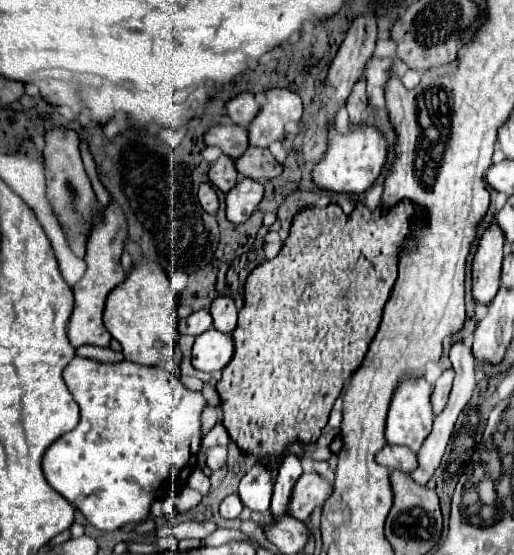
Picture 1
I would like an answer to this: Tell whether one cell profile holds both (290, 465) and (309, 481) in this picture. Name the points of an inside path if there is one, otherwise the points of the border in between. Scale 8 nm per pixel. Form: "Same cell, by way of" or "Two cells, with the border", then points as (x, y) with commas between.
Two cells, with the border (286, 515), (286, 508), (290, 501), (292, 488), (294, 488), (303, 473), (301, 456)

